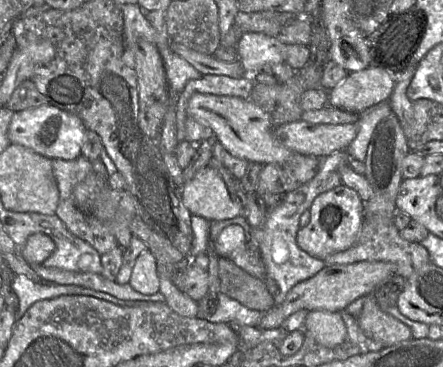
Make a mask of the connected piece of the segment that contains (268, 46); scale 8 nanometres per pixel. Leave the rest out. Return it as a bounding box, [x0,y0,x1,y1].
[236,32,286,77]

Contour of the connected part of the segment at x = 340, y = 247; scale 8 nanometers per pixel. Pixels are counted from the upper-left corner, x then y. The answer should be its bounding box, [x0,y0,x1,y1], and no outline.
[297,185,364,260]

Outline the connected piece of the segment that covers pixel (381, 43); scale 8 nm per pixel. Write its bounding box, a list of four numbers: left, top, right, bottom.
[367,6,427,75]

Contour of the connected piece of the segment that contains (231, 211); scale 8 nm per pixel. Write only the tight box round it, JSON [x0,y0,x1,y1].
[181,165,243,222]

